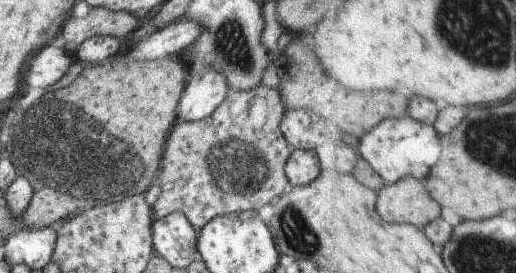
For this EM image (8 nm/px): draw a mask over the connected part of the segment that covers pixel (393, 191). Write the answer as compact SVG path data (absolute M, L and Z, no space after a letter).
M406 177L398 183L388 184L380 191L380 199L377 201L378 218L391 224L414 224L421 230L424 230L432 221L440 219L442 209L440 205L432 199L428 193L425 182Z

